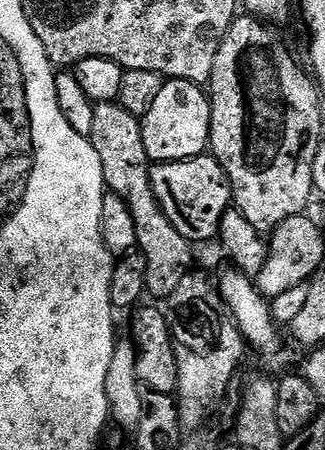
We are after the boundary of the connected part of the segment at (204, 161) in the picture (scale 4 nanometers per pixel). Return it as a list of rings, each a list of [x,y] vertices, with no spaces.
[[[211,155],[196,156],[190,160],[167,160],[157,162],[150,167],[151,190],[167,214],[171,226],[191,242],[213,240],[219,230],[223,214],[233,202],[233,191],[229,185],[223,166]]]

